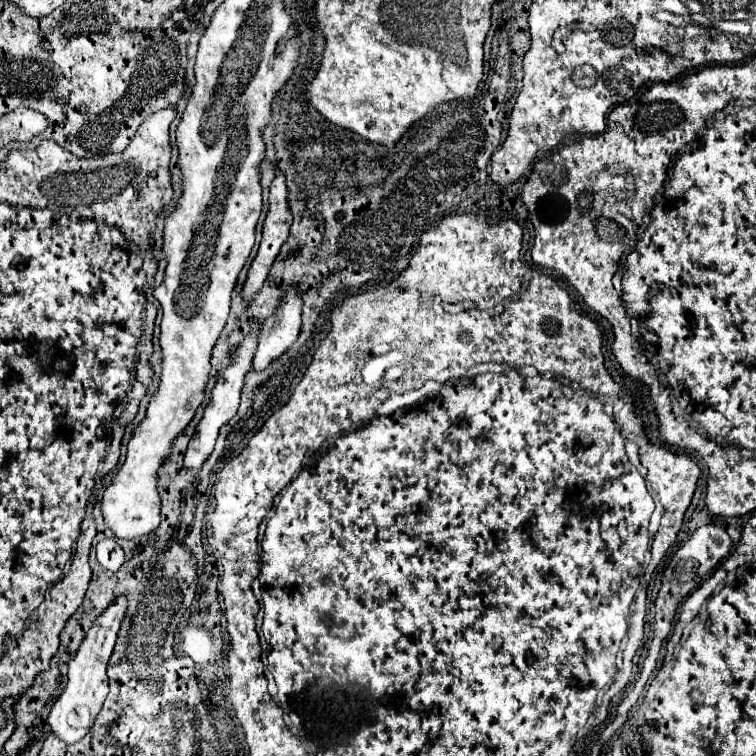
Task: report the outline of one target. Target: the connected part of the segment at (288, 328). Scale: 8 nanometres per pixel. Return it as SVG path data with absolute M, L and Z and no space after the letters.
M289 290L287 298L279 304L277 312L265 320L257 352L253 356L253 370L261 372L269 368L281 354L295 344L301 330L301 298L295 290Z

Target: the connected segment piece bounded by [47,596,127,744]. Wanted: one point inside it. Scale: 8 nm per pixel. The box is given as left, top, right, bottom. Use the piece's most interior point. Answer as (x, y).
(72, 716)

